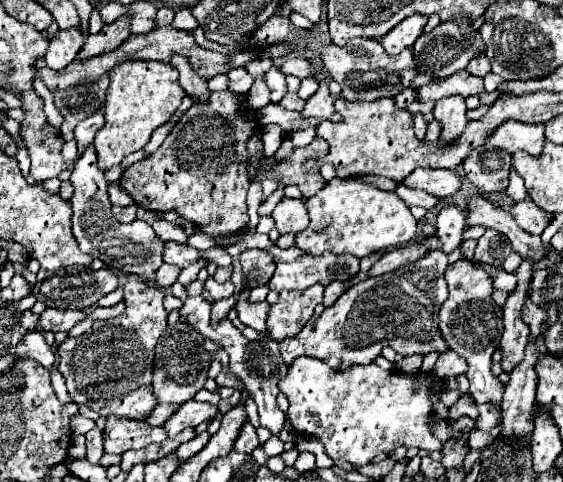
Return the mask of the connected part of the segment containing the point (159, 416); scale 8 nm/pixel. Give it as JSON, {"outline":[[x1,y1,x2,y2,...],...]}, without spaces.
{"outline":[[157,405,153,409,153,415,147,415,145,421,149,421,151,425,163,425,167,421,167,417,177,409,179,405]]}

